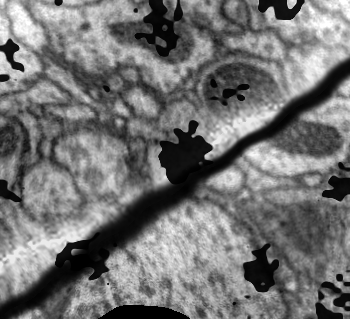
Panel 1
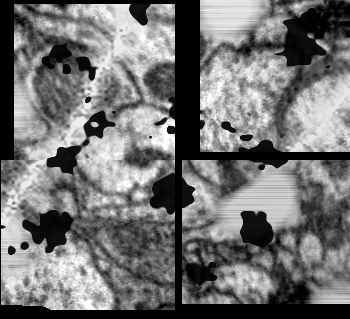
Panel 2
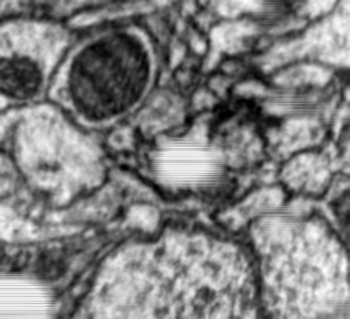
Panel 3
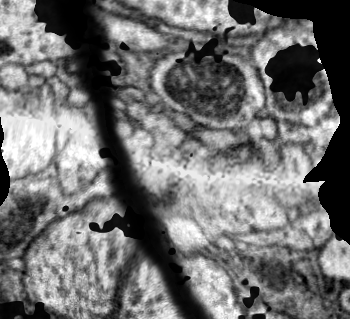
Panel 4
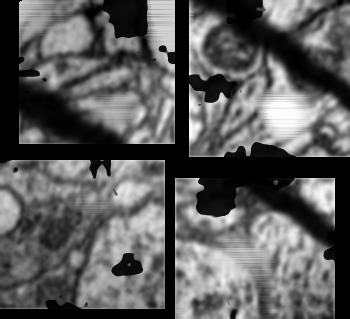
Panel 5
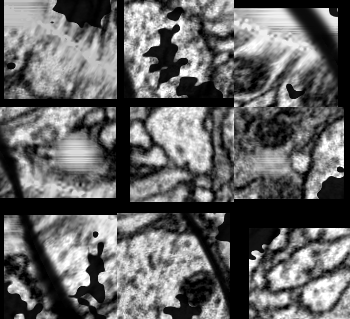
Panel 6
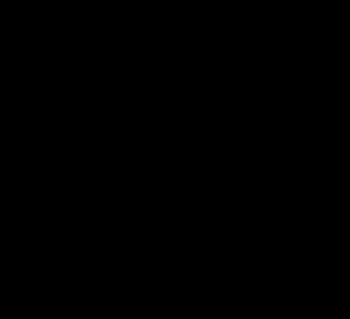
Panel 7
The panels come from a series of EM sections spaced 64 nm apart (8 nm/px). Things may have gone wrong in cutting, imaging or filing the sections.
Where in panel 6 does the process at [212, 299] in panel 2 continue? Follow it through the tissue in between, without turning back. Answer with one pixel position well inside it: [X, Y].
[52, 72]

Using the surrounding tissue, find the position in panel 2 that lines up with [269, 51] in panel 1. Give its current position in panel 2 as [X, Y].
[92, 41]

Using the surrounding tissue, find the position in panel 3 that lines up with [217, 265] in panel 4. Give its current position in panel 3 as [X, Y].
[112, 254]

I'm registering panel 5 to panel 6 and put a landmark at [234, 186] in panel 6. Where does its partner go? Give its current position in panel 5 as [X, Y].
[9, 288]

